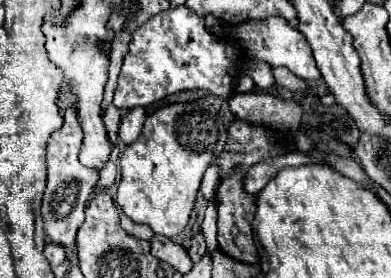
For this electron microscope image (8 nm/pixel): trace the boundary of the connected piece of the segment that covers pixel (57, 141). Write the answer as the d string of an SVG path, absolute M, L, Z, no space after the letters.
M72 105L64 111L64 125L54 131L48 139L46 147L46 165L48 165L48 185L42 199L42 217L44 217L44 229L50 241L60 243L68 251L74 251L76 247L76 231L84 221L84 209L88 203L88 197L98 181L98 171L92 171L84 167L78 161L78 151L82 143L82 127L78 123L78 109Z

